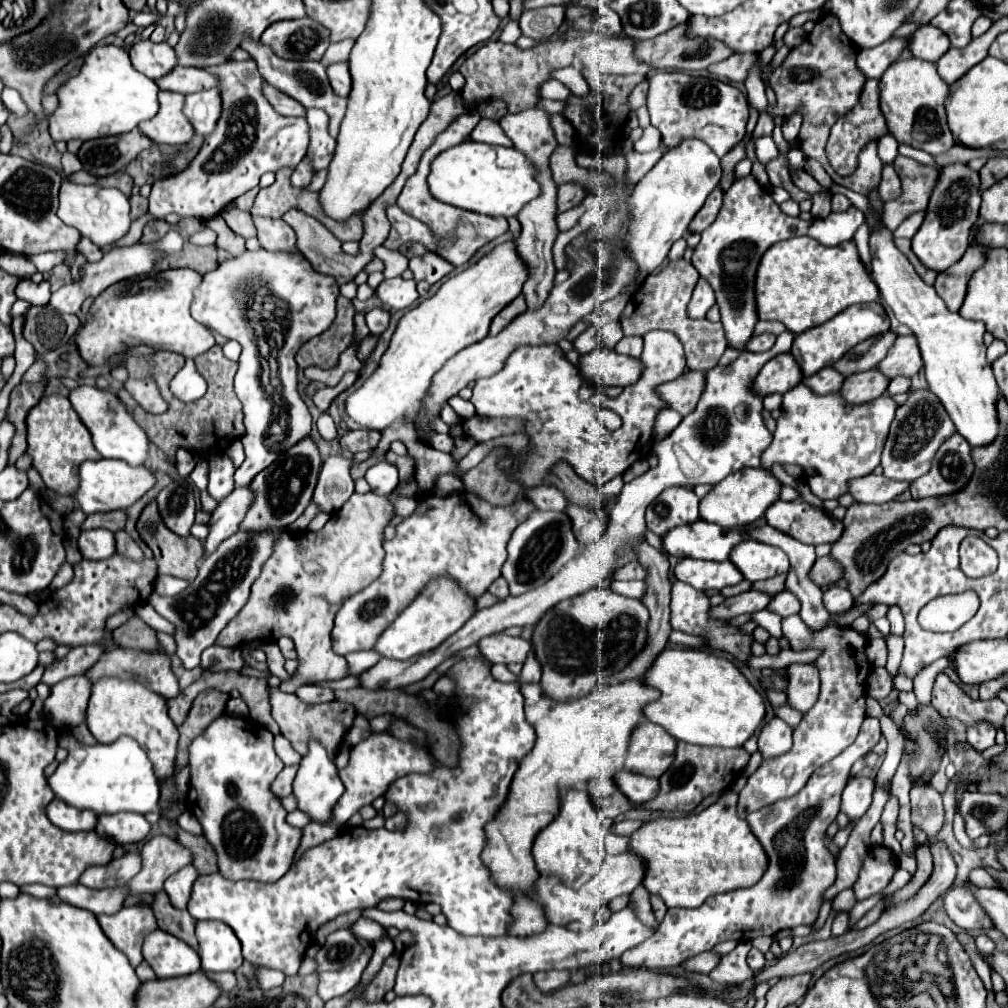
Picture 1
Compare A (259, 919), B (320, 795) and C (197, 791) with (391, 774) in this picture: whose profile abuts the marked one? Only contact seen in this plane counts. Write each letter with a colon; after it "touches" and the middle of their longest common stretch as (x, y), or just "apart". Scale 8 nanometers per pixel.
A: touches (410, 773)
B: touches (335, 801)
C: touches (300, 841)

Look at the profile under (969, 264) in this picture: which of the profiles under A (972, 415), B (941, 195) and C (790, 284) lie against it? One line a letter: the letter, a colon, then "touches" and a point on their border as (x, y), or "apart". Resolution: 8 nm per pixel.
A: touches (943, 300)
B: touches (956, 262)
C: apart

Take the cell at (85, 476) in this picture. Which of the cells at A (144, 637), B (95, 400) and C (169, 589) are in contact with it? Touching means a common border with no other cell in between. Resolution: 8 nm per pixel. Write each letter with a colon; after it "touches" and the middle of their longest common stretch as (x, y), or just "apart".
A: apart
B: touches (124, 461)
C: apart

